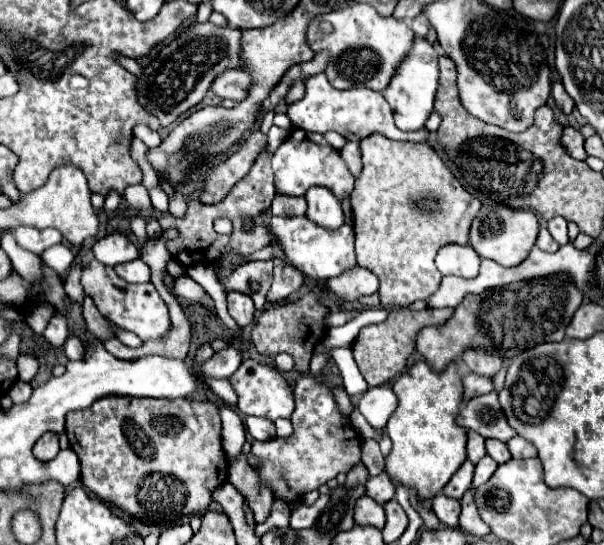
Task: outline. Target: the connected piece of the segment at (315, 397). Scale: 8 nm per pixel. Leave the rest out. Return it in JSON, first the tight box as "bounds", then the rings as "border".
{"bounds":[253,376,361,500],"border":[[[299,376],[295,386],[295,412],[291,414],[295,432],[289,438],[271,438],[267,442],[253,442],[253,454],[263,460],[259,476],[275,496],[299,500],[311,490],[335,478],[339,472],[349,472],[353,464],[361,462],[361,436],[351,426],[351,416],[337,408],[331,390],[313,380],[311,376]]]}

